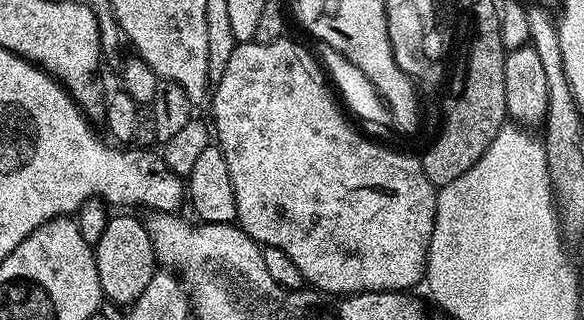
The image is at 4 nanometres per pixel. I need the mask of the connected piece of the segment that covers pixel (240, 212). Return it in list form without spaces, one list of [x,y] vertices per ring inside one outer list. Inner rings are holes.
[[[285,37],[269,43],[237,43],[234,53],[230,53],[230,62],[226,64],[226,73],[222,73],[222,81],[215,84],[210,95],[212,107],[211,126],[214,128],[215,142],[226,157],[226,165],[230,169],[230,181],[234,185],[234,201],[236,202],[236,223],[239,228],[264,247],[282,249],[298,269],[302,269],[305,284],[311,285],[317,292],[329,291],[335,297],[353,295],[359,291],[403,291],[413,290],[416,282],[426,275],[428,262],[428,246],[434,233],[436,220],[436,197],[438,189],[426,177],[424,164],[412,155],[403,155],[400,151],[391,151],[364,135],[359,135],[351,127],[349,116],[342,110],[341,104],[334,98],[329,84],[323,74],[311,71],[304,64],[304,55],[300,47],[291,37]]]

